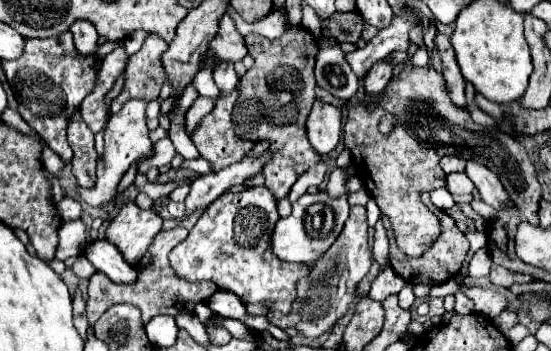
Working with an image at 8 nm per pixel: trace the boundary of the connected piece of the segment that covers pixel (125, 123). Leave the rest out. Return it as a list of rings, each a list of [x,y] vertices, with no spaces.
[[[127,100],[121,108],[121,112],[111,114],[107,126],[105,126],[105,154],[99,158],[97,164],[97,186],[93,189],[76,187],[76,191],[83,202],[89,206],[101,206],[117,196],[117,184],[121,176],[129,170],[129,166],[139,158],[151,158],[153,156],[153,142],[149,140],[149,128],[147,128],[147,102],[145,100]]]

